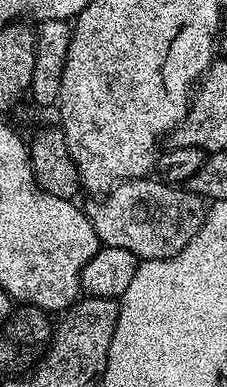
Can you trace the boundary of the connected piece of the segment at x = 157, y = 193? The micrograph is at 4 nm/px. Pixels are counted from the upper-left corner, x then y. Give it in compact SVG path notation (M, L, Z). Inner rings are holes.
M150 176L122 181L102 199L95 199L85 212L106 247L121 247L140 261L175 257L201 231L209 212L204 198L186 187L167 184Z

